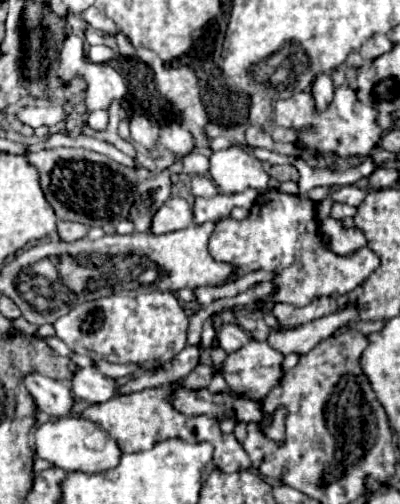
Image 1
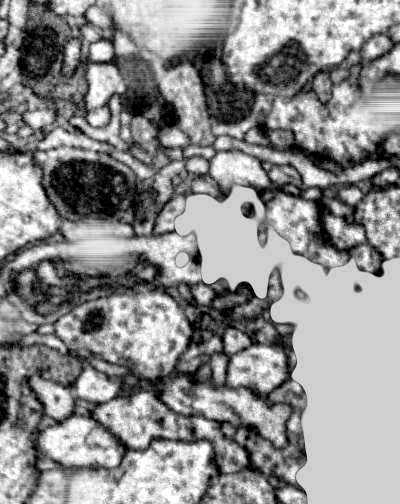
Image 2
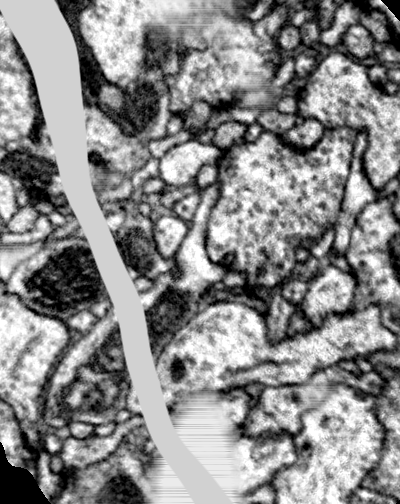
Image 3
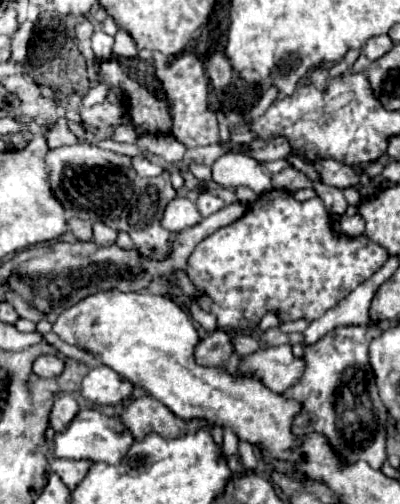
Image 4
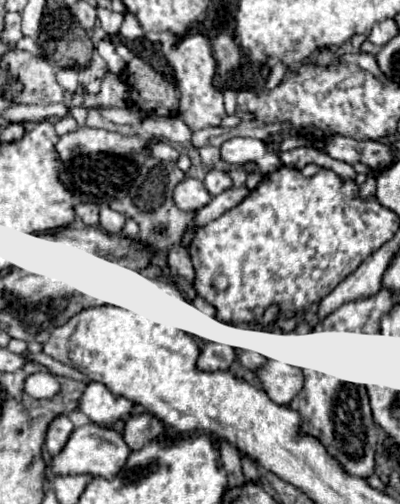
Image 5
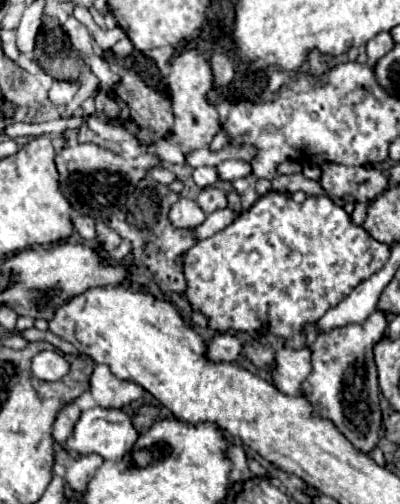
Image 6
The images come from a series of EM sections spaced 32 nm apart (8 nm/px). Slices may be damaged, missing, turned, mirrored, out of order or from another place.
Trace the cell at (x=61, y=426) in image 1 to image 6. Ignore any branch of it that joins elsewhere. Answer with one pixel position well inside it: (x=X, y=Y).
(x=105, y=432)

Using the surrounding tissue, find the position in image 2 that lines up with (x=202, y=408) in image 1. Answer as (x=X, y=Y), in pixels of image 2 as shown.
(x=202, y=408)

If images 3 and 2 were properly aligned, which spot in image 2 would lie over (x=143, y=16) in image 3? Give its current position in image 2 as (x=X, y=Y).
(x=295, y=32)

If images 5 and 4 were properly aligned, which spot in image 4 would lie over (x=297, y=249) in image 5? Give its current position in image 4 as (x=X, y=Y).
(x=289, y=271)

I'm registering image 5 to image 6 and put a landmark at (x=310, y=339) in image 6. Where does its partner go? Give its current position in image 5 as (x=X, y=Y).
(x=317, y=320)

